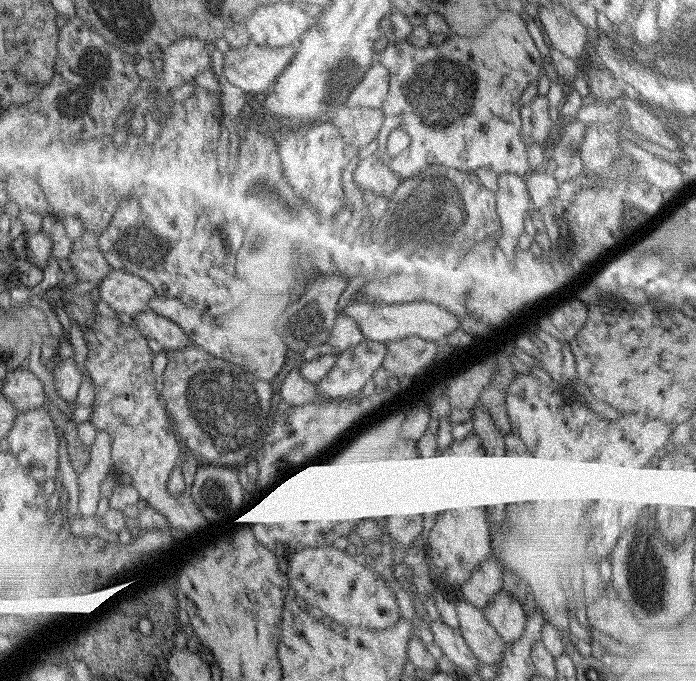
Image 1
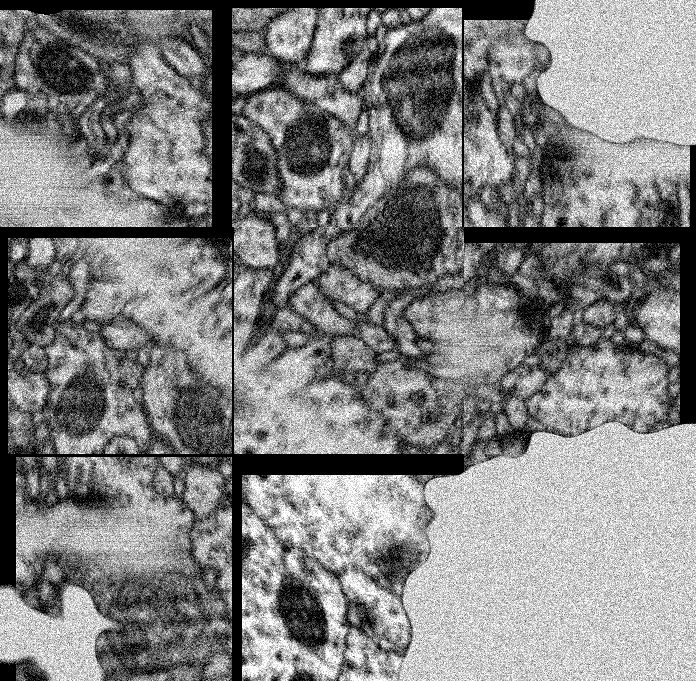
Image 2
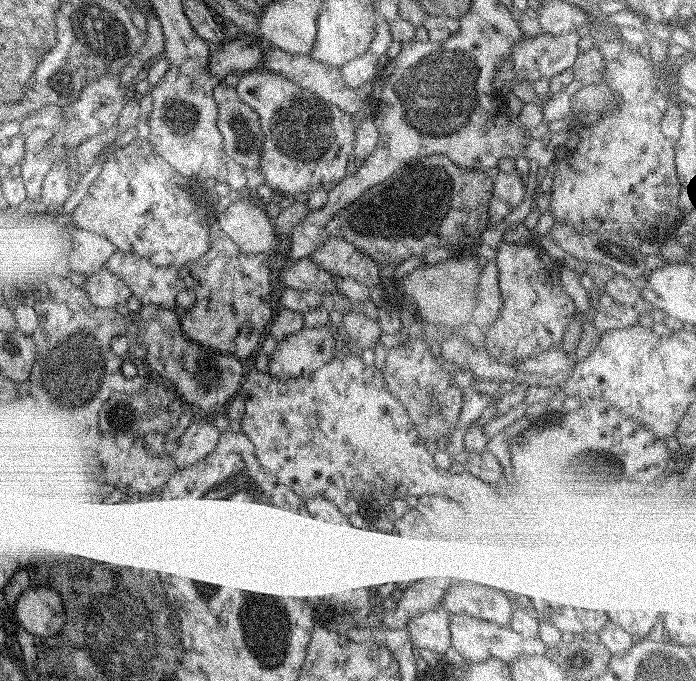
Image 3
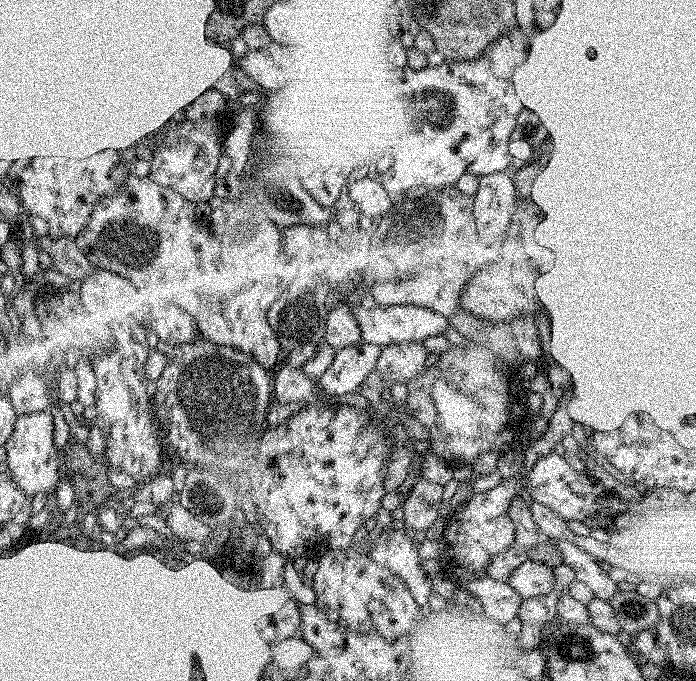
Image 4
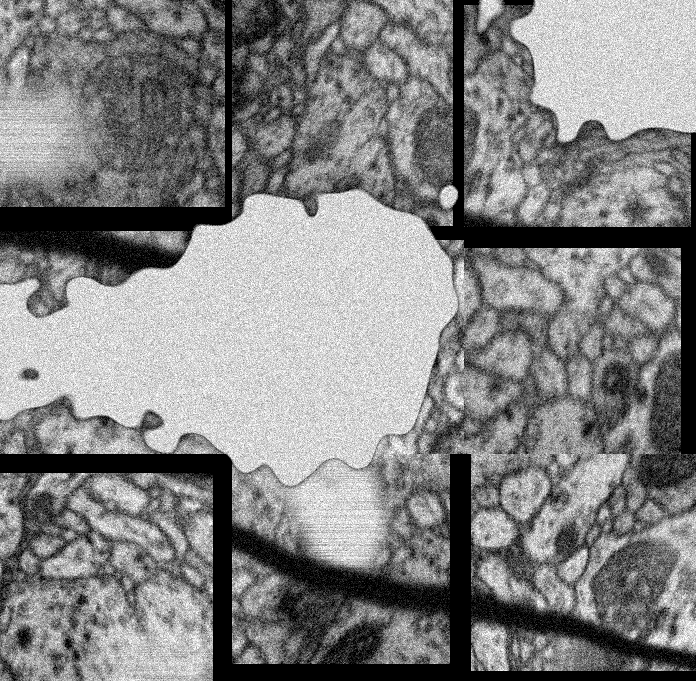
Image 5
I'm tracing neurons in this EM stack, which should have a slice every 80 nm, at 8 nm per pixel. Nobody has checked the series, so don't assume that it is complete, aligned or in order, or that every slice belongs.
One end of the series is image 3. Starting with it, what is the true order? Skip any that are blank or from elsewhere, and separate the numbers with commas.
3, 2, 5, 1, 4

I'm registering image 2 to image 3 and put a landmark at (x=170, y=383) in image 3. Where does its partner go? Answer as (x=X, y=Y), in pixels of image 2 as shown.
(x=165, y=426)

